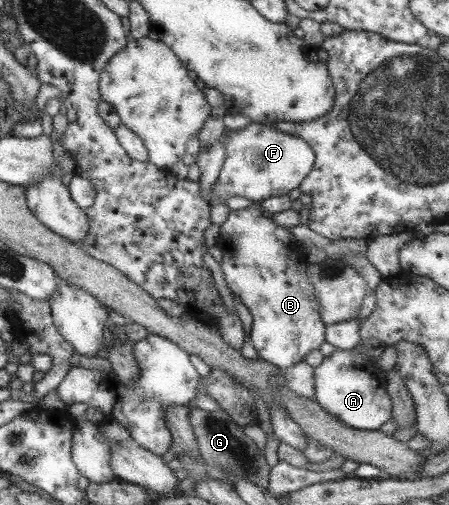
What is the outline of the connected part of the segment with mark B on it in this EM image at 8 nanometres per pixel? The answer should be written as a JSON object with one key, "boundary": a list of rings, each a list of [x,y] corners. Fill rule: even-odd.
{"boundary":[[[252,201],[250,206],[228,213],[226,221],[220,225],[216,245],[221,250],[219,262],[226,286],[232,295],[246,307],[252,317],[249,337],[257,352],[257,358],[269,362],[279,369],[290,368],[303,360],[304,355],[318,349],[324,342],[325,324],[318,313],[318,302],[312,298],[312,285],[307,277],[306,249],[294,244],[288,229],[264,218],[259,203]]]}

